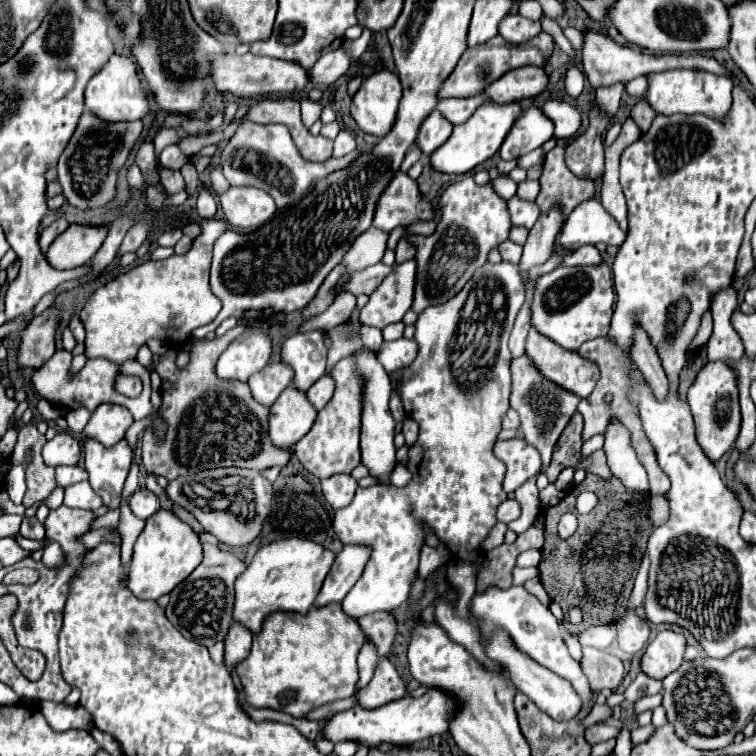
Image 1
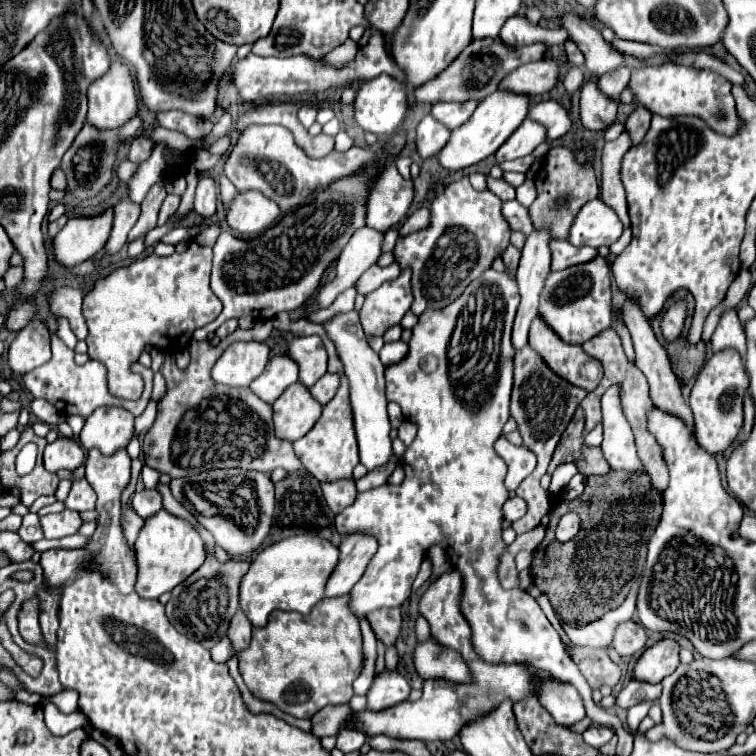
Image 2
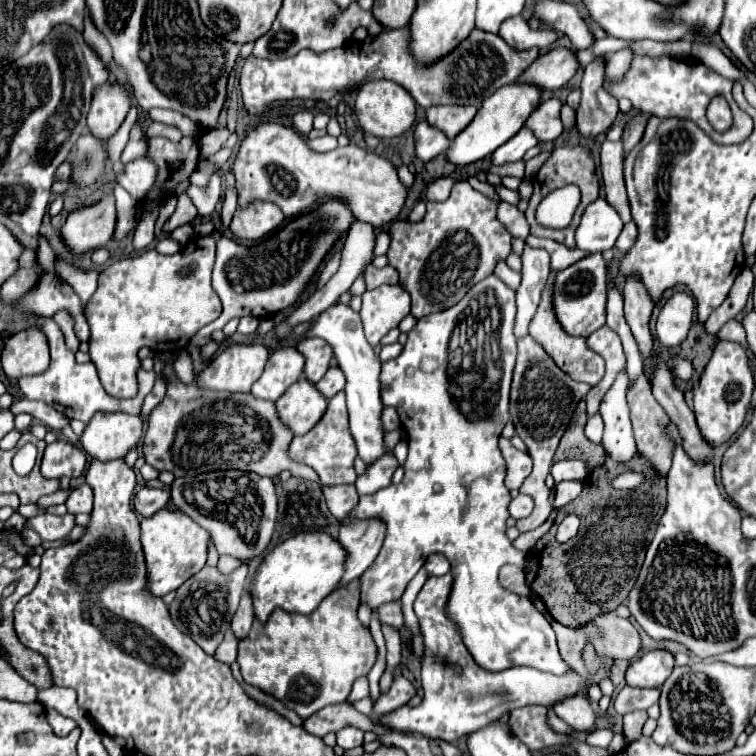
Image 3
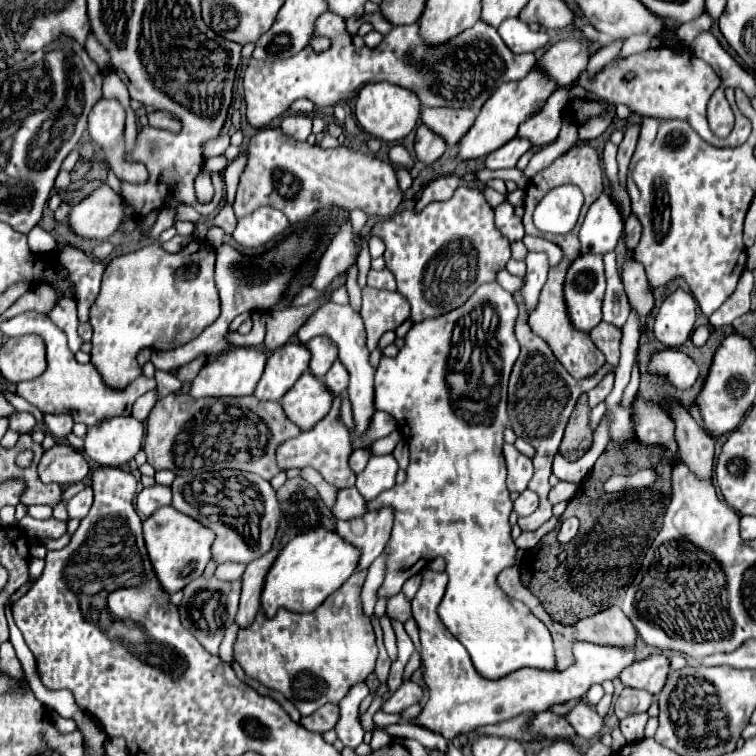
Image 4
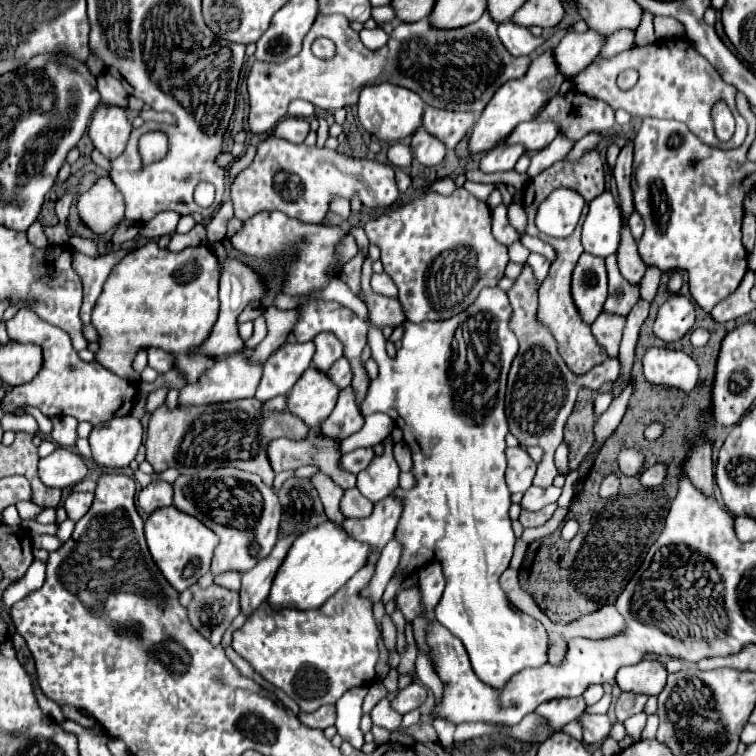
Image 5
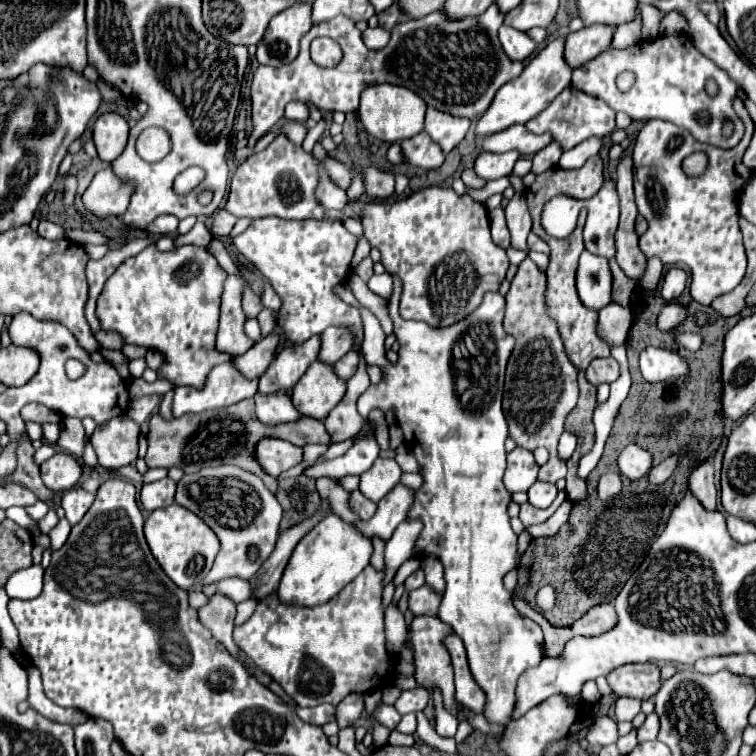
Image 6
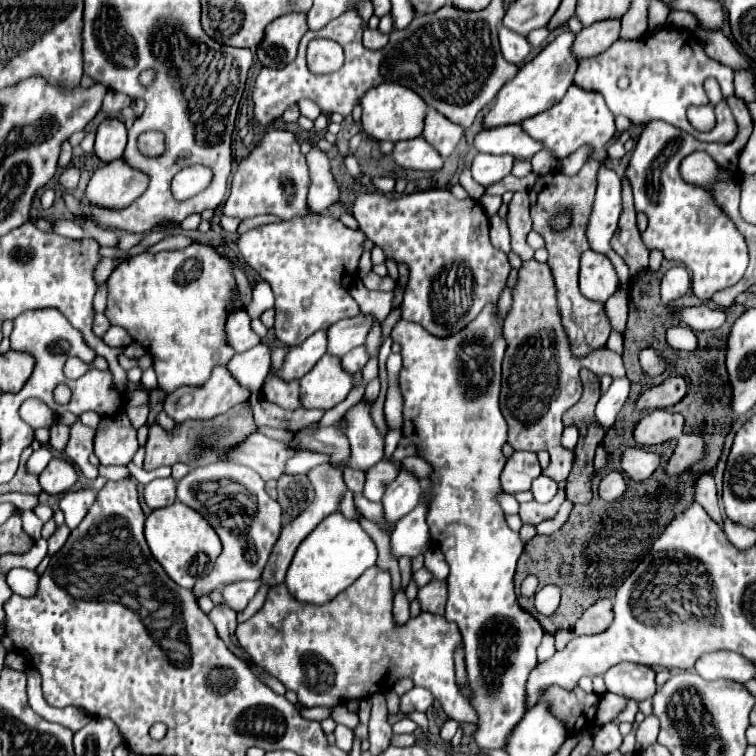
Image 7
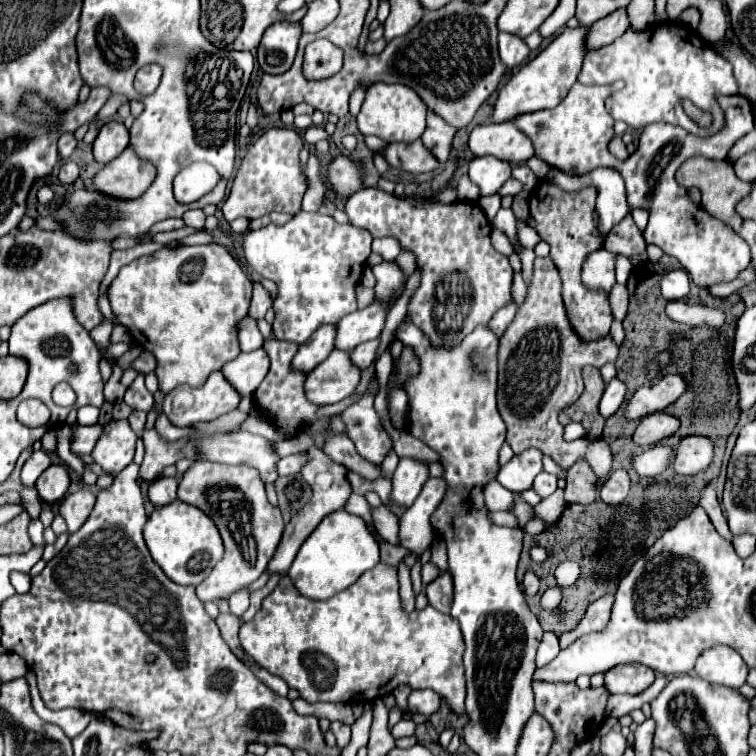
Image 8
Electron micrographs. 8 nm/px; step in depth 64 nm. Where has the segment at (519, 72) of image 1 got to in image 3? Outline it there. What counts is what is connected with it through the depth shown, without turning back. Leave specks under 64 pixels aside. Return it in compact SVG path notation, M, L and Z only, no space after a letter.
M556 46L550 52L538 56L518 82L530 82L544 90L558 90L568 84L580 68L582 66L574 50Z

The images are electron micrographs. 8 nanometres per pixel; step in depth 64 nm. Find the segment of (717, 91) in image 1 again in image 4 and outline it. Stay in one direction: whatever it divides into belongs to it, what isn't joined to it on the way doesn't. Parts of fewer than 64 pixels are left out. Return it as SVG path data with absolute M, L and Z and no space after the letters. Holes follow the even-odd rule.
M660 46L660 48L640 52L640 54L632 54L624 60L614 60L612 64L604 66L596 74L582 72L576 80L576 84L580 84L588 94L594 94L596 98L602 98L604 102L608 102L612 106L618 106L618 104L628 106L630 112L634 112L642 118L652 116L652 118L688 120L690 126L698 132L698 136L712 146L720 146L720 148L740 146L750 136L750 120L746 120L746 116L740 114L740 110L736 108L732 88L726 88L724 92L726 92L726 98L728 98L732 110L734 110L736 126L728 138L718 138L712 134L708 120L706 120L706 106L708 106L708 100L712 98L712 94L720 88L722 80L712 70L710 64L706 64L704 60L694 56L688 48ZM628 70L634 70L636 78L632 82L622 82L622 76Z

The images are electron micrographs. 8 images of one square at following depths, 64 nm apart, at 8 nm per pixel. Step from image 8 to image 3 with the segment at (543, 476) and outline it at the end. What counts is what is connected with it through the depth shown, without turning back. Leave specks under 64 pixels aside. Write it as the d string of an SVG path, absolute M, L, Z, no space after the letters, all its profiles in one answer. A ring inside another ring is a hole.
M560 482L552 488L552 504L556 508L572 502L582 490L582 482ZM518 494L518 496L514 496L514 500L510 502L510 508L508 508L508 510L510 510L510 516L512 516L512 518L520 520L520 518L530 516L532 508L534 508L534 500L532 500L528 494Z

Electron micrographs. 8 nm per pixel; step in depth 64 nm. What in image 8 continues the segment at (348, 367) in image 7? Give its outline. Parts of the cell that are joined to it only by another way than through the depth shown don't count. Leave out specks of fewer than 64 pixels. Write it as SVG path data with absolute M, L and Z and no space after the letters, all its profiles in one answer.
M368 340L368 342L360 344L360 346L356 346L352 350L352 354L350 354L352 362L358 368L362 368L362 370L368 368L368 366L372 366L374 360L376 360L376 354L378 354L378 346L380 346L380 340Z

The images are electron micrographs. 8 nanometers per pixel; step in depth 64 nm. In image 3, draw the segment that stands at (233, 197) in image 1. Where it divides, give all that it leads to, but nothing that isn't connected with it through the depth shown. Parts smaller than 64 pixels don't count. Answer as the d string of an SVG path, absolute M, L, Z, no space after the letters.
M254 202L248 208L238 208L230 224L230 232L238 240L260 242L274 230L282 228L284 214L270 202Z

